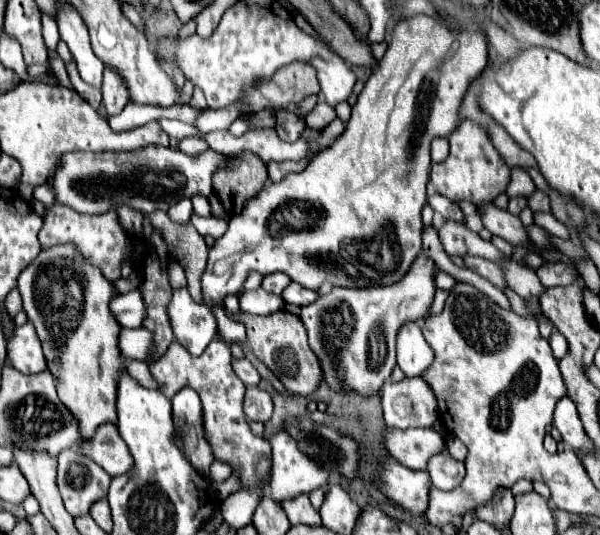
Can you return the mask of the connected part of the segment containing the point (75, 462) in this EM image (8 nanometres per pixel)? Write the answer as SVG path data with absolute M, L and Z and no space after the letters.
M66 449L58 455L58 487L72 517L88 515L94 501L104 499L110 475L86 455Z

